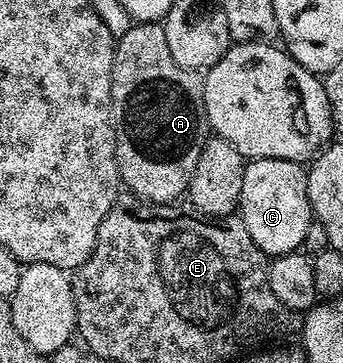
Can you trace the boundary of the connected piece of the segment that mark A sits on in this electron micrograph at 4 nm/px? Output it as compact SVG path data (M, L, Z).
M154 21L132 24L115 43L115 58L111 72L111 120L115 126L115 158L119 179L143 201L163 205L175 201L191 188L197 159L209 136L203 77L194 69L181 67L169 52L163 25Z

